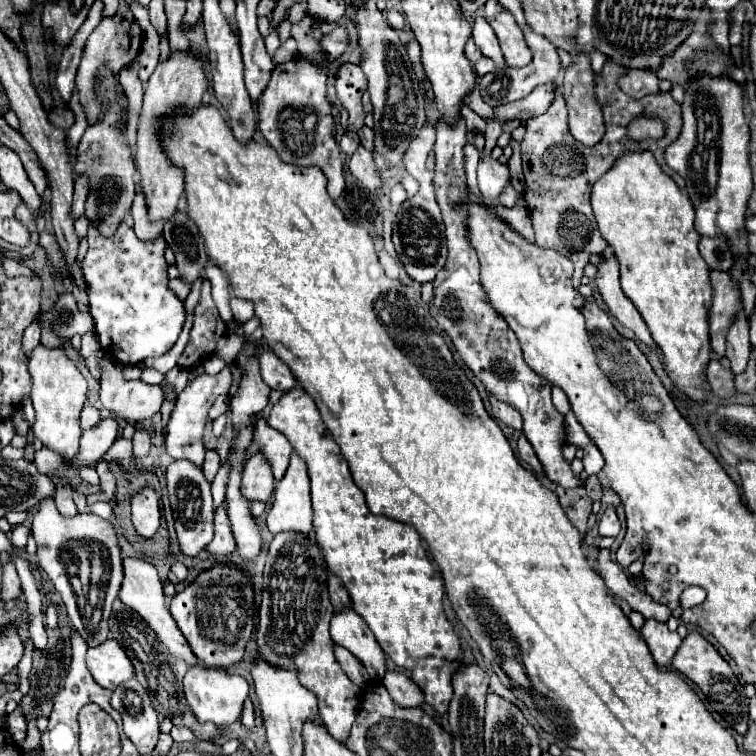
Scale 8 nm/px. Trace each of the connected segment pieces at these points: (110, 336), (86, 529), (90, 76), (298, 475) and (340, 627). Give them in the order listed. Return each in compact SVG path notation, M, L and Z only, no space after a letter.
M132 217L122 221L114 237L102 237L94 227L88 231L88 253L84 257L84 277L88 283L90 315L94 319L94 329L102 351L120 365L138 365L144 359L156 359L166 355L184 325L184 303L168 289L166 261L164 261L166 241L140 241L132 231Z
M46 497L42 501L42 505L38 507L38 513L32 521L32 527L30 527L36 543L38 543L38 561L40 561L40 567L48 573L48 577L52 579L56 591L62 595L62 601L66 605L66 611L68 611L68 617L70 617L70 623L74 629L78 629L82 633L82 637L88 641L90 647L94 645L100 645L102 641L108 639L108 619L112 615L112 605L104 605L102 607L102 619L98 625L90 625L84 621L80 609L78 609L78 603L76 603L76 595L72 591L72 585L70 585L70 575L66 573L66 567L62 563L62 549L64 549L64 543L68 541L100 541L106 545L108 553L110 553L110 565L112 565L112 573L110 573L110 583L108 585L122 585L122 577L124 577L124 571L122 571L122 547L120 547L120 541L118 541L118 535L116 535L116 529L110 521L94 515L94 513L82 513L82 515L76 515L74 519L64 519L54 501L50 501L50 497Z
M130 9L122 14L116 13L116 15L104 17L100 21L100 25L90 33L90 37L84 45L84 51L82 51L82 61L80 61L80 67L78 67L78 73L76 73L76 91L78 91L78 97L80 97L80 105L86 113L88 127L96 125L100 115L102 115L102 107L100 107L98 99L94 97L94 85L92 85L98 69L102 65L108 65L108 69L120 71L122 67L130 65L138 57L140 47L142 47L142 29L134 18L127 19L125 13L130 13Z
M292 453L286 475L278 481L274 489L272 509L268 511L266 525L270 533L294 531L302 535L310 535L312 525L312 501L310 501L310 479L306 463Z
M352 607L334 611L330 623L330 635L336 645L346 647L364 663L370 677L374 679L382 677L382 673L386 671L384 651L376 643L366 621L362 621L362 617Z

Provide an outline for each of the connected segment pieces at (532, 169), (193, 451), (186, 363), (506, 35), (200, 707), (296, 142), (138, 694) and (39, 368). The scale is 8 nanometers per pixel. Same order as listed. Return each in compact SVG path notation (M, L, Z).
M606 59L602 71L594 75L594 91L598 93L596 97L602 107L604 125L606 125L606 133L602 141L598 141L594 147L580 145L570 135L566 105L558 87L554 89L554 101L550 103L550 109L526 121L526 137L520 143L522 169L524 169L522 199L526 203L528 215L534 225L536 243L540 247L554 249L572 261L574 265L572 283L576 289L580 287L580 281L584 277L584 267L590 263L590 257L600 255L608 247L604 239L602 243L592 243L592 235L596 233L596 217L590 207L590 189L610 169L610 165L614 163L614 157L620 157L626 151L636 151L636 147L632 147L632 139L628 137L628 125L636 121L636 117L658 117L664 123L666 127L664 135L660 139L650 139L650 141L644 139L644 143L646 143L646 149L652 151L662 171L668 177L672 177L680 187L684 187L682 177L670 171L666 163L662 161L662 149L666 149L666 145L674 141L674 137L678 137L678 129L682 127L680 105L674 101L670 91L658 91L642 99L632 99L618 85L618 81L624 75L626 75L626 67L622 67L620 63L612 59Z
M224 367L218 375L214 375L214 377L200 375L198 379L190 381L184 387L184 391L176 399L174 411L168 419L168 427L164 433L164 447L172 459L190 459L196 465L202 465L202 461L204 461L202 437L204 437L206 423L208 423L208 411L218 395L228 395L230 385L232 385L232 373L230 373L230 367Z
M208 279L202 281L202 297L196 305L194 325L190 331L190 341L178 359L180 369L192 369L202 363L208 355L214 353L216 343L222 335L226 335L226 323L220 319L216 303L212 301L212 285Z
M504 11L504 13L496 15L490 21L490 25L500 41L500 49L504 53L504 61L508 67L524 67L532 61L532 53L526 45L522 29L518 27L512 13Z
M190 667L188 673L184 675L184 695L188 701L190 711L200 723L214 723L220 727L234 725L242 717L244 701L248 699L248 683L240 675L232 675L224 669L206 669L206 667Z
M292 59L284 65L278 65L272 71L272 79L268 87L264 89L262 97L258 99L258 131L262 137L268 141L270 147L276 149L282 161L290 165L300 165L300 167L320 167L324 175L328 177L328 191L332 199L338 199L342 189L344 189L344 167L340 159L340 147L336 137L332 135L334 131L334 117L330 113L330 103L326 99L326 69L316 67L308 59Z
M134 679L134 685L120 685L112 695L112 707L122 715L124 733L134 741L140 755L154 751L160 723L148 691Z
M38 345L28 357L28 369L32 375L32 403L36 409L36 419L32 425L34 437L38 437L44 447L58 455L74 457L80 445L80 413L86 403L86 379L78 371L76 363L66 355L64 349L46 349Z

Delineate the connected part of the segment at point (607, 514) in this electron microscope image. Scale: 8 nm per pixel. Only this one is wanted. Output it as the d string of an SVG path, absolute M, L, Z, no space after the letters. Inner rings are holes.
M608 507L608 509L604 511L604 515L600 517L600 521L598 521L598 531L600 531L600 535L608 535L608 537L616 537L616 535L620 533L620 521L618 521L618 517L616 517L614 507Z

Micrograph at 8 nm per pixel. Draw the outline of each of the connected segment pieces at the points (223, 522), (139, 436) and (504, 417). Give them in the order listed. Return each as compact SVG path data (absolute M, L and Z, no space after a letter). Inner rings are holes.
M224 501L214 513L214 539L206 547L214 555L228 555L236 551L236 541L232 535L232 525L228 519L228 503Z
M136 425L136 435L134 435L134 457L144 459L150 453L150 437L144 425Z
M490 397L490 403L492 403L492 415L496 421L522 433L522 417L518 411L510 409L510 405L502 405L502 401L496 401L494 397Z

